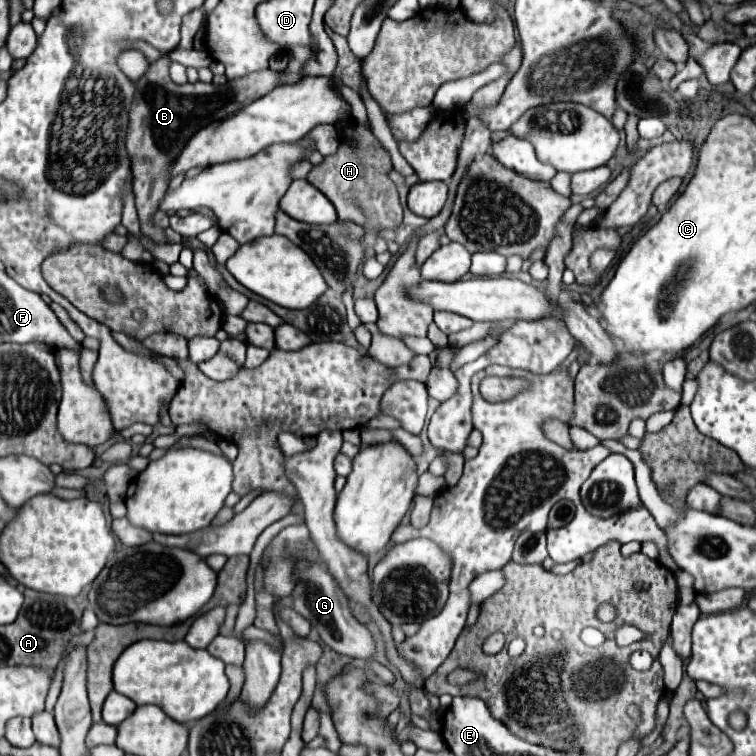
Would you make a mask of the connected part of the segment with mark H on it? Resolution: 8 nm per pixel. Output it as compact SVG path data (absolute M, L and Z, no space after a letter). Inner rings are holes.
M356 125L354 141L354 147L342 143L338 153L326 157L322 165L314 167L306 179L332 201L340 219L354 221L366 231L372 229L376 233L396 229L402 223L402 205L398 201L396 185L388 177L388 171L392 171L390 155L368 127Z

